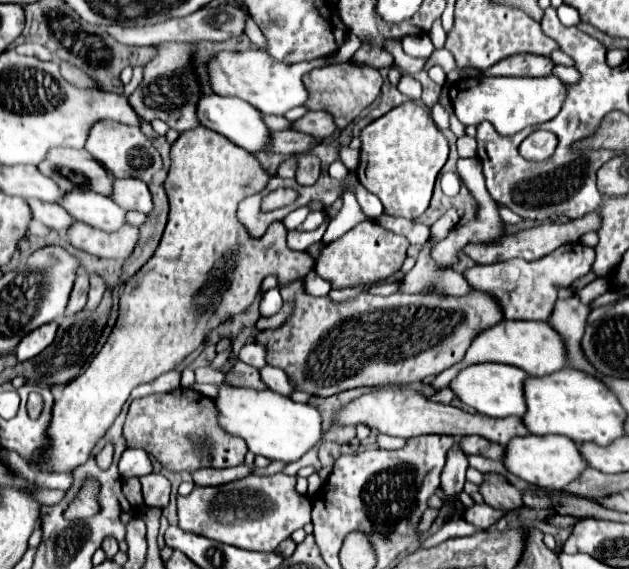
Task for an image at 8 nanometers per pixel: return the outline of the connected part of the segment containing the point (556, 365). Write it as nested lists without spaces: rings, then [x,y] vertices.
[[[500,320],[498,324],[482,330],[480,334],[474,336],[474,340],[470,342],[470,348],[464,356],[462,362],[458,362],[454,368],[448,368],[446,372],[438,374],[432,380],[432,388],[434,390],[442,390],[444,386],[448,386],[450,378],[470,366],[470,364],[478,364],[478,362],[502,362],[502,364],[510,364],[510,366],[518,366],[522,368],[528,376],[546,376],[552,374],[556,370],[562,370],[568,366],[566,360],[566,350],[562,344],[562,338],[550,328],[548,322],[522,322],[522,320]]]

